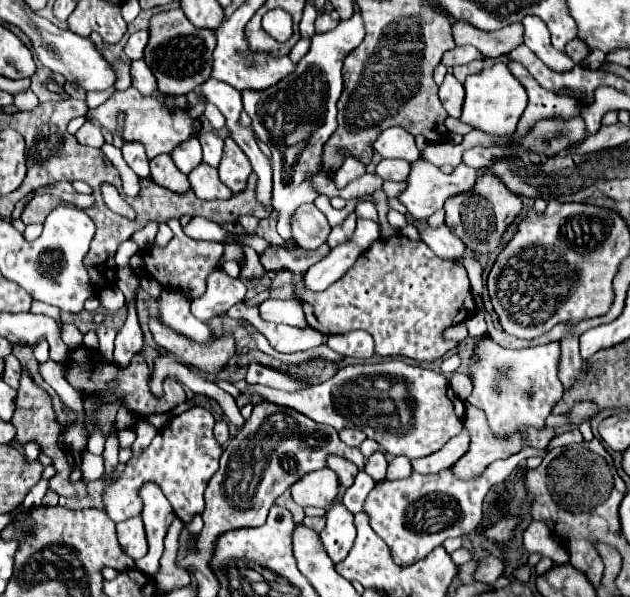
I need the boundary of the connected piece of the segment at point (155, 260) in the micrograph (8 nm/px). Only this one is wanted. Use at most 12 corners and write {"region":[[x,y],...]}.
{"region":[[176,218],[168,248],[142,253],[146,274],[202,296],[224,246],[192,240]]}

